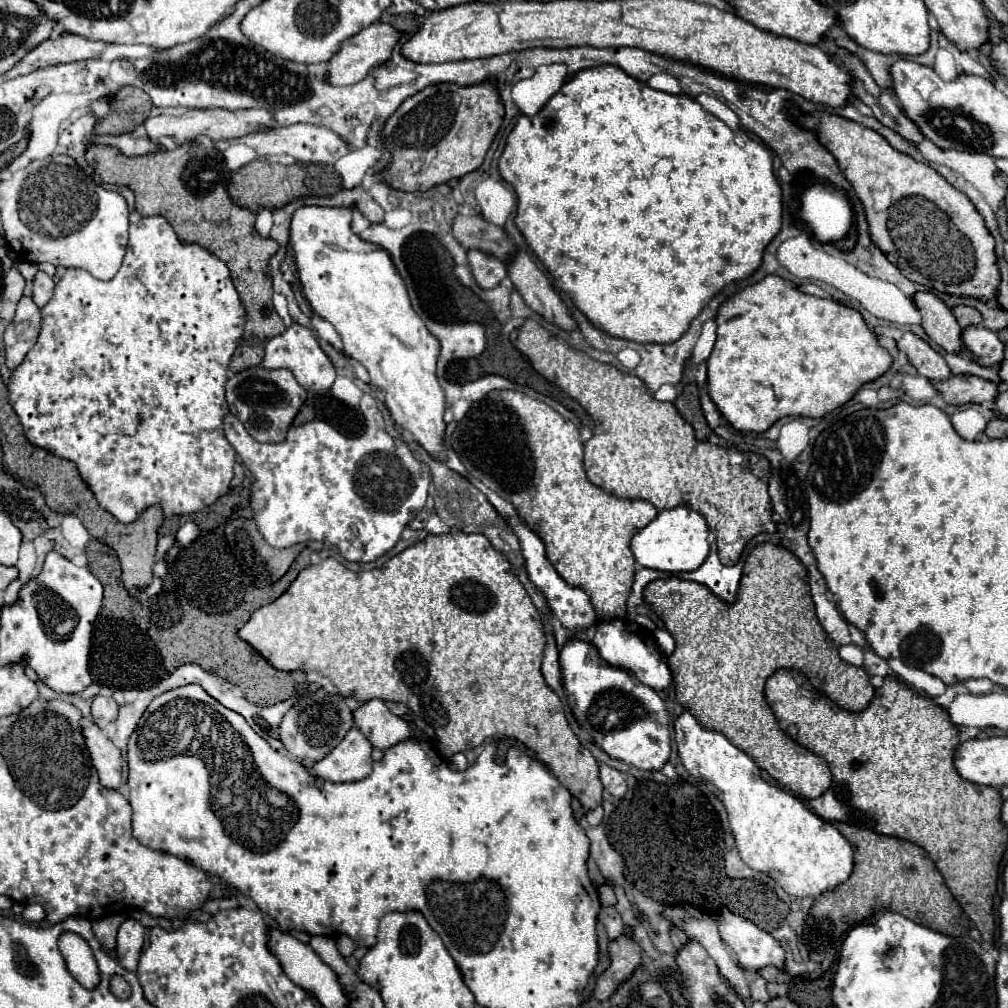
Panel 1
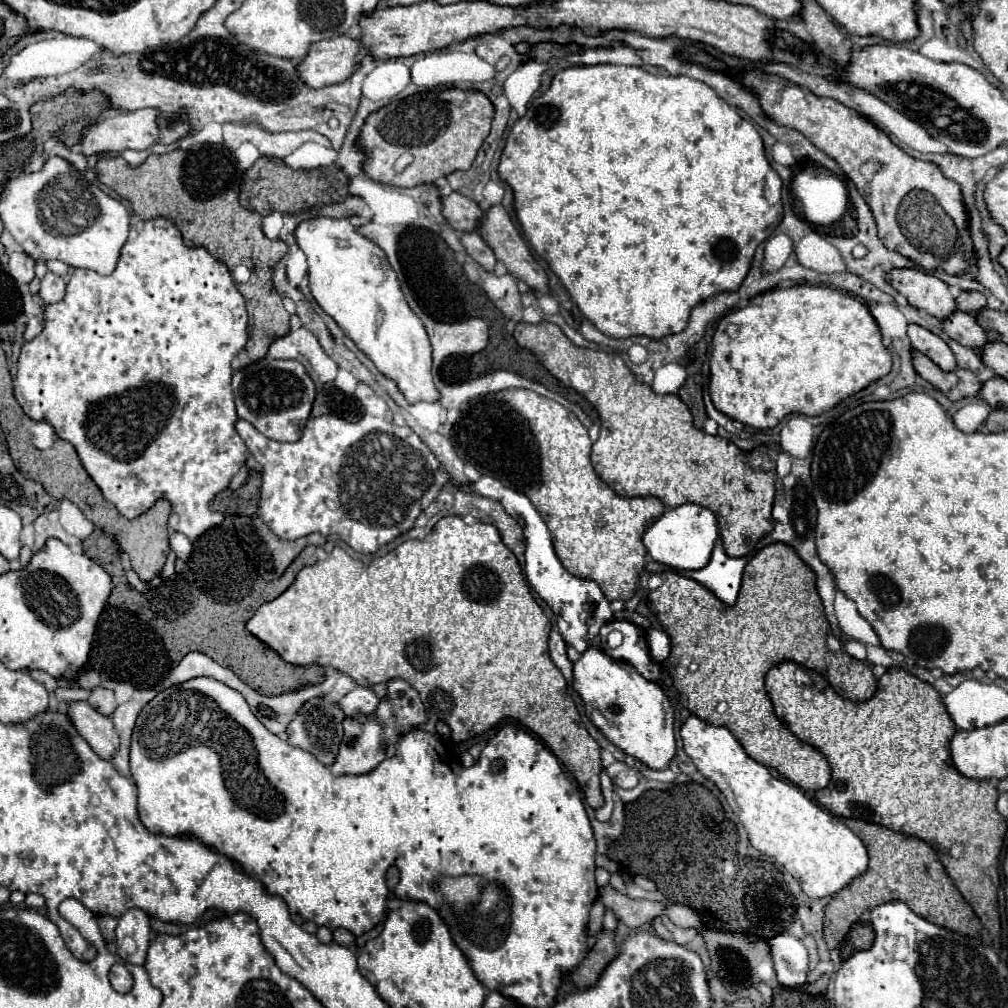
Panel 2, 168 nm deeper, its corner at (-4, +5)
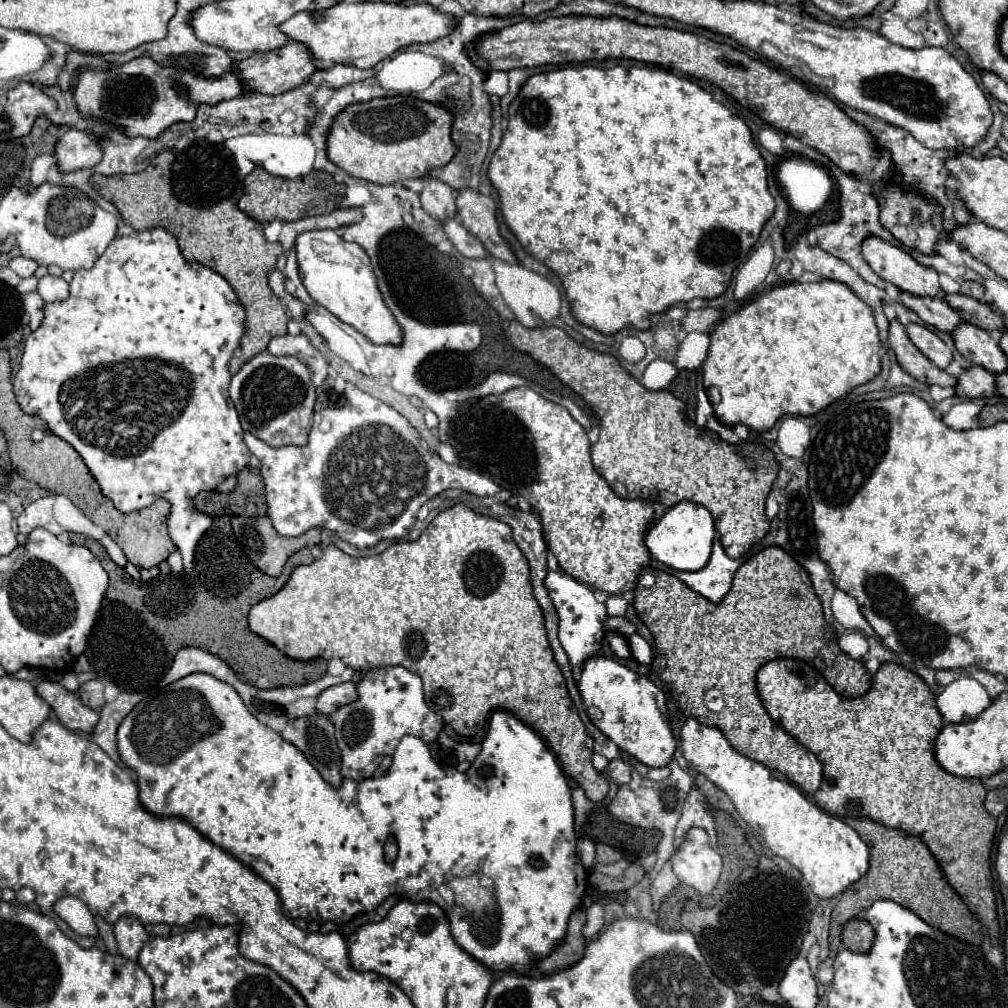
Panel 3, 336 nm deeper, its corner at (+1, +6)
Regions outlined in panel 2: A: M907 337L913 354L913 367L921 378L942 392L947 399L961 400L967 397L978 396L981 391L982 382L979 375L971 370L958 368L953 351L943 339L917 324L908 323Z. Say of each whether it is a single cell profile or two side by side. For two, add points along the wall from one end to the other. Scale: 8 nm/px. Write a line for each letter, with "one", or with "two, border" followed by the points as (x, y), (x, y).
A: two, border (912, 351), (916, 350), (923, 353), (945, 371), (957, 368)

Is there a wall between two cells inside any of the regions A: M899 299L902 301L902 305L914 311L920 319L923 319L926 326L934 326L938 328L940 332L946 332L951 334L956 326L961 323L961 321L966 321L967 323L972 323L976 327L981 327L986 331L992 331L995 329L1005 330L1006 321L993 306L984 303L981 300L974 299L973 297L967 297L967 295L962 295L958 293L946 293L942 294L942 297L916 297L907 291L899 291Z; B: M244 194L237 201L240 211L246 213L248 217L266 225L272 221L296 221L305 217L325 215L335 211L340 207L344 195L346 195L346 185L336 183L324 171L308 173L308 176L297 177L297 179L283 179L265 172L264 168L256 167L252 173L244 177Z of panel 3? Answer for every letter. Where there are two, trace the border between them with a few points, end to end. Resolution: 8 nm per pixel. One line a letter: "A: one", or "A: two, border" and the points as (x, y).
A: two, border (942, 297), (952, 308), (963, 319)
B: one

